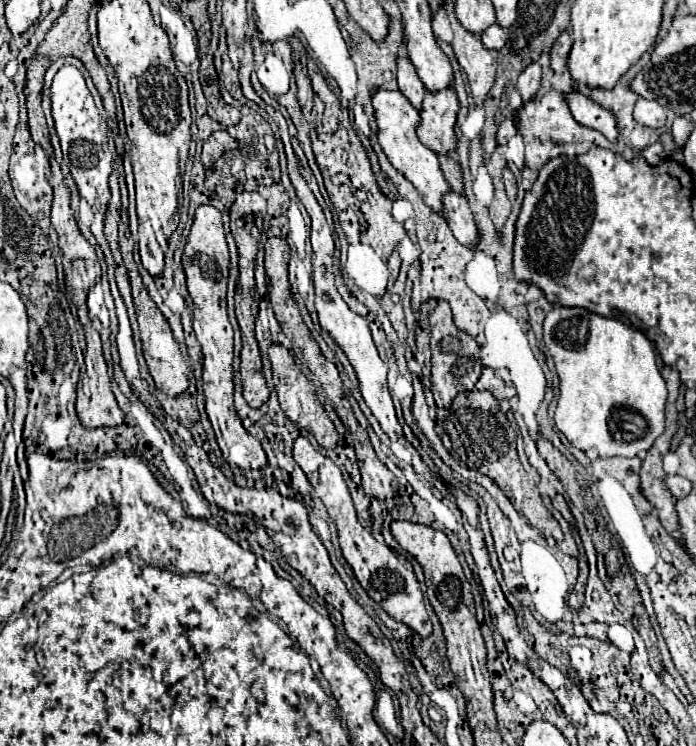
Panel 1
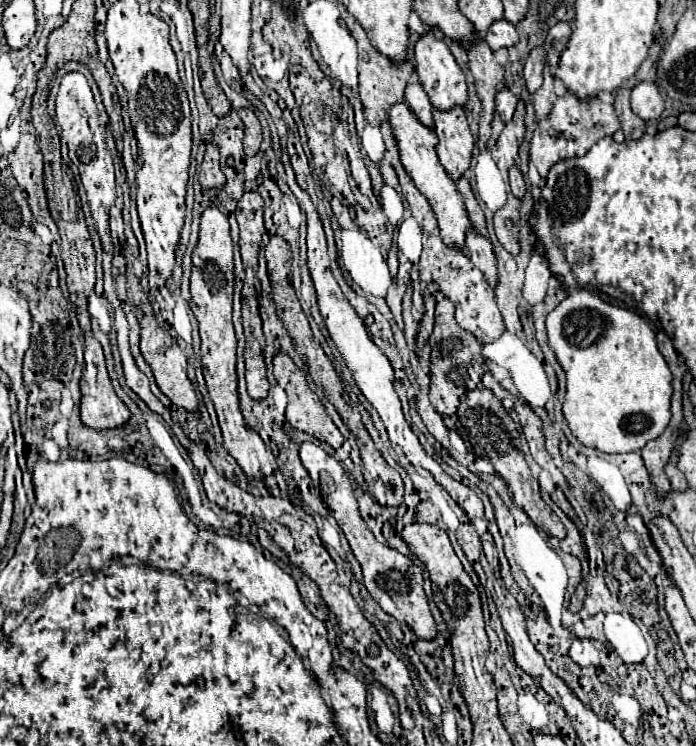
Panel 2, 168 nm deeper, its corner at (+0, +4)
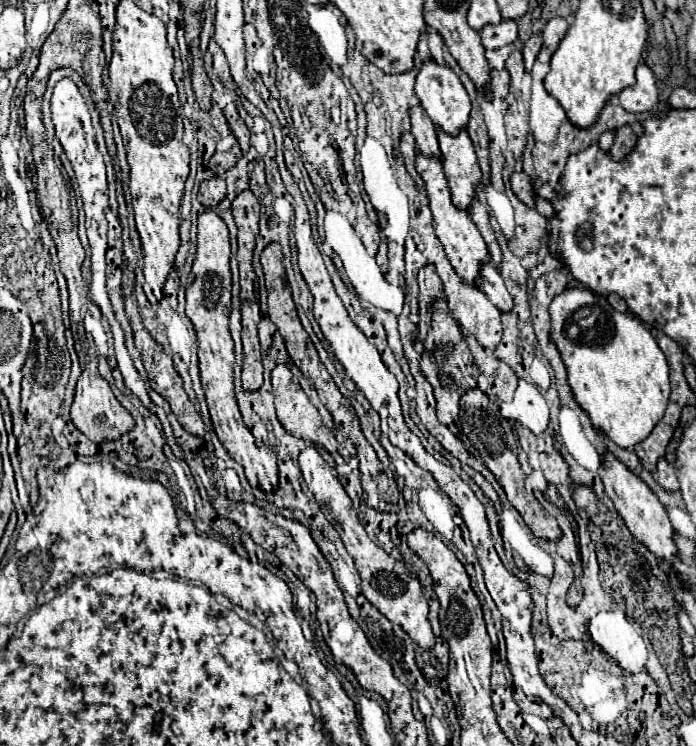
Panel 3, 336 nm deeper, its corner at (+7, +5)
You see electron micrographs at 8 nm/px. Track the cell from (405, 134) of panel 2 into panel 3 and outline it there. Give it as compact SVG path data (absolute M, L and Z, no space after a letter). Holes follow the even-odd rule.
M416 152L416 172L424 180L424 192L428 196L430 210L434 216L434 230L436 230L436 236L446 250L446 256L448 256L452 268L458 272L458 276L462 280L466 280L468 284L474 284L478 280L480 264L490 262L490 254L486 250L486 244L484 244L478 228L474 226L474 222L466 210L460 210L452 204L450 192L448 192L448 182L446 182L446 176L442 172L442 164L436 156L424 156L422 152Z

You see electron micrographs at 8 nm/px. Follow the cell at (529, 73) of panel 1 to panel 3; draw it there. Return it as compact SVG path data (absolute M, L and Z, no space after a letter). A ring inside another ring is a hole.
M534 34L534 36L524 44L522 54L524 54L524 68L526 68L526 72L532 70L532 64L534 64L534 60L536 60L540 48L542 48L542 36L540 36L540 34Z

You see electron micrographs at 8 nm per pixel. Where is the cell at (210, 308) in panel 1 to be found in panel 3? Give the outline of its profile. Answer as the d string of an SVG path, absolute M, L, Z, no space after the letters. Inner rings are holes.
M206 210L198 218L198 248L196 248L196 258L194 258L194 266L192 266L192 274L194 276L188 276L188 284L186 284L186 316L192 320L192 324L196 328L196 336L198 336L200 378L202 378L202 386L204 386L204 392L206 392L208 410L210 410L212 424L214 424L214 430L218 434L218 440L224 444L224 448L228 450L228 454L232 456L232 460L236 460L244 468L244 474L246 474L250 486L252 488L262 488L262 490L270 492L278 484L277 458L272 454L272 450L268 446L258 444L254 440L252 432L242 422L242 416L238 412L238 404L236 404L236 398L234 398L234 378L232 378L232 370L234 370L234 342L232 342L230 332L228 332L230 286L232 286L228 258L230 258L228 228L226 228L224 220L214 210Z

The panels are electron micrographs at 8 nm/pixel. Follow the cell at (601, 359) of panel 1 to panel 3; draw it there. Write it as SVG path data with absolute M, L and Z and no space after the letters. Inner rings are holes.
M568 288L552 300L548 310L552 322L550 340L556 344L568 370L568 386L574 394L574 400L588 414L590 424L612 442L616 442L620 448L634 448L654 430L654 426L662 420L666 412L670 396L668 362L648 328L640 322L640 318L630 312L616 312L606 298L592 294L594 292L586 288Z

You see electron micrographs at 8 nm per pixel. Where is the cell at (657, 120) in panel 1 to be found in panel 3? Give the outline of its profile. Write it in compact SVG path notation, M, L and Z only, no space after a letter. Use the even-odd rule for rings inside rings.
M646 64L636 68L636 82L620 94L620 106L628 112L648 112L658 102L658 88L652 70Z

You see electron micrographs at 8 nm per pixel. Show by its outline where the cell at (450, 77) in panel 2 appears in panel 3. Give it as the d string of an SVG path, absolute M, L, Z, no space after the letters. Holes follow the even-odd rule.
M436 60L422 62L422 68L416 76L416 96L422 104L422 108L426 110L426 114L432 118L432 122L438 128L442 128L444 132L458 134L462 128L466 128L468 116L470 116L470 98L462 86L460 78L448 64L440 66Z

